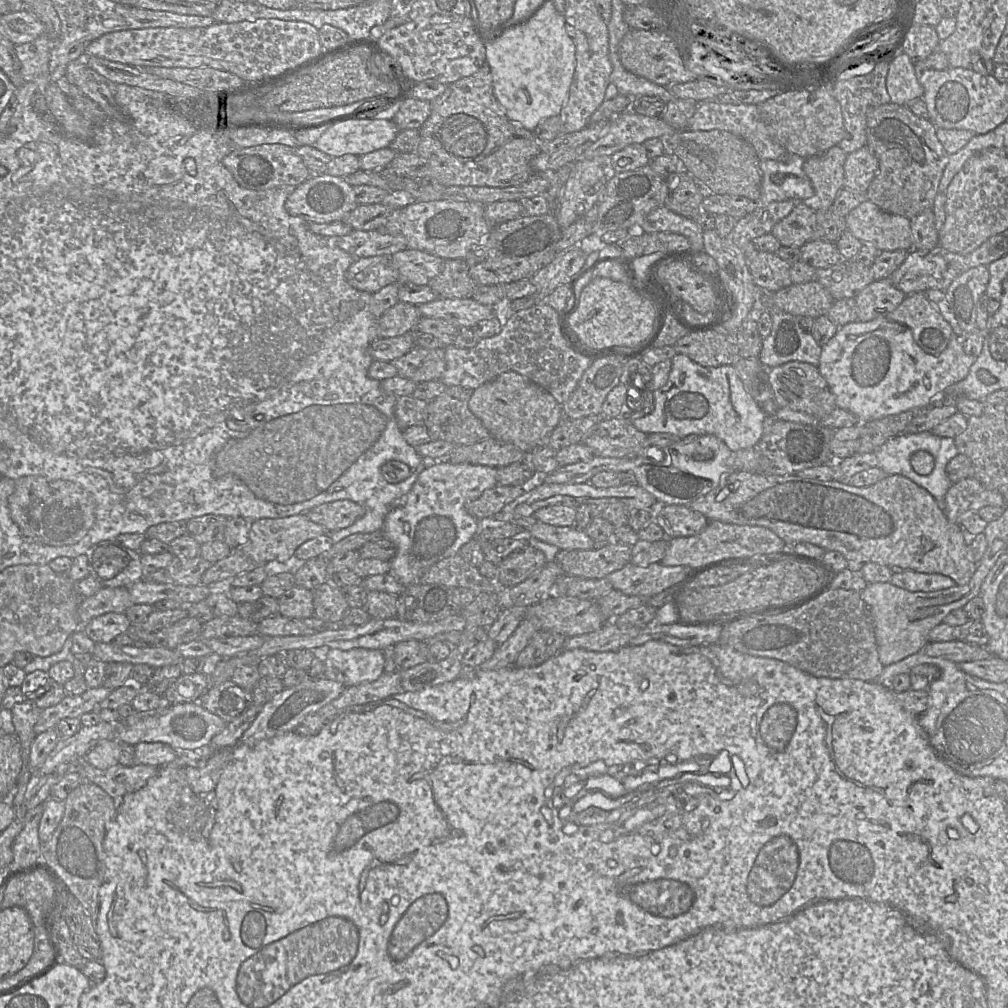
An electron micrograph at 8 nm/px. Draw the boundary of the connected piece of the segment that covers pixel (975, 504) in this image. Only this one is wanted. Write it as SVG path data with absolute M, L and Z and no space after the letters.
M974 477L959 480L949 487L942 506L947 519L959 524L960 516L967 511L978 511L985 506L1007 506L1003 496L989 490Z

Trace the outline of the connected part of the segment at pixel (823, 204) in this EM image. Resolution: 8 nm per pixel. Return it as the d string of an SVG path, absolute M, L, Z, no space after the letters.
M838 145L822 154L805 158L804 171L815 190L815 209L830 209L844 187L844 165L848 154Z

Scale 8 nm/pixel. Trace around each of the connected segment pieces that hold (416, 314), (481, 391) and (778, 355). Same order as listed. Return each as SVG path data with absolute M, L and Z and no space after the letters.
M398 302L387 310L378 319L378 338L391 338L410 332L422 318L418 306L406 302Z
M513 371L502 373L475 389L469 409L492 438L511 443L526 453L546 445L548 437L563 419L561 404L549 392Z
M770 309L773 326L758 359L766 369L771 369L790 361L800 361L818 367L821 346L812 333L804 331L799 318L779 309Z

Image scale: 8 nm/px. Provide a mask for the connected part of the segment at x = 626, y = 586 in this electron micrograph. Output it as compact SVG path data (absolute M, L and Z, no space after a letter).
M629 562L606 578L614 590L629 596L650 598L668 588L679 587L693 572L686 566L665 566L660 562L637 566Z

